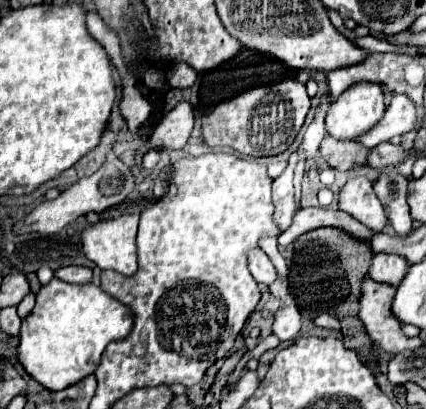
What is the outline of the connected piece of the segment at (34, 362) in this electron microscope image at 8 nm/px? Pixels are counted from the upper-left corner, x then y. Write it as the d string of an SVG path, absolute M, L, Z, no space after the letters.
M57 277L37 293L33 311L23 319L19 333L17 359L25 371L49 391L61 391L95 373L105 347L129 337L133 329L131 309L109 297L101 287L73 285Z

